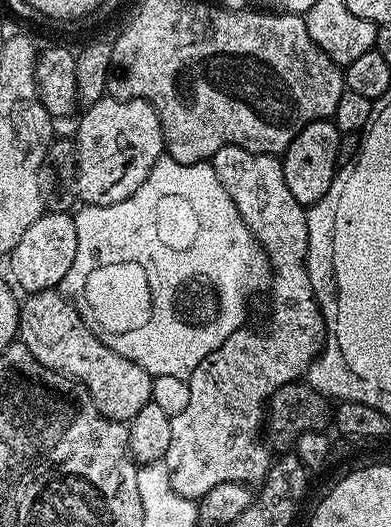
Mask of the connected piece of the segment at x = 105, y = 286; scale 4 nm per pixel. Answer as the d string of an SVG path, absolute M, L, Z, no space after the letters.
M163 154L156 166L152 166L148 178L144 178L144 182L136 189L136 194L124 198L124 202L112 202L108 206L87 204L79 209L79 212L73 213L76 222L76 259L62 279L60 288L66 299L78 309L87 326L94 331L96 338L108 346L108 350L116 350L116 354L136 362L136 366L140 366L152 378L164 374L186 378L192 370L196 370L196 366L200 366L200 362L204 362L204 358L208 358L208 354L212 354L212 350L219 348L233 332L247 323L246 292L256 291L261 284L263 287L268 272L266 251L260 247L250 227L240 218L236 202L228 198L228 190L220 186L220 178L216 178L213 163L185 164Z

